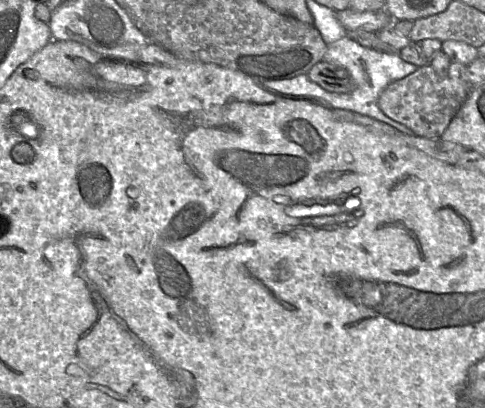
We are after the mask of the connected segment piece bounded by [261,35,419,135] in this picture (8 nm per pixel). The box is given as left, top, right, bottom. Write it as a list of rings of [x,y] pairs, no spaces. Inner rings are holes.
[[[347,35],[327,45],[327,51],[322,61],[344,67],[354,83],[354,89],[345,94],[328,92],[317,83],[311,81],[307,74],[289,79],[266,81],[261,86],[281,95],[305,98],[332,109],[345,109],[369,116],[392,126],[404,134],[413,135],[409,128],[392,120],[381,111],[378,99],[382,90],[389,84],[413,74],[419,67],[404,61],[399,54],[389,54],[364,47]]]

